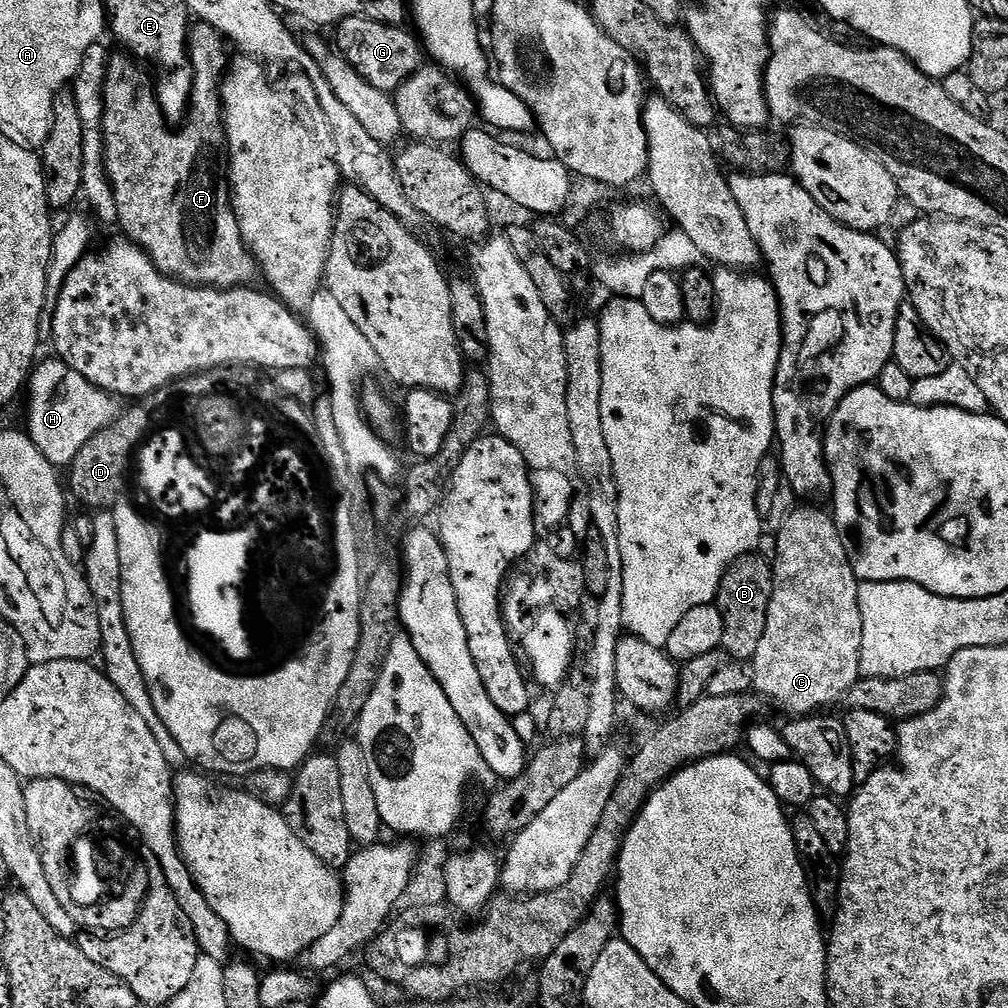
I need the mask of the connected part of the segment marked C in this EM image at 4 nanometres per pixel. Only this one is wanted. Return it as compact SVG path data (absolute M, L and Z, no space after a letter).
M797 505L786 518L783 526L776 532L776 558L773 557L772 581L774 590L771 592L770 607L767 610L765 633L758 649L756 649L751 662L754 666L754 690L771 703L776 702L790 716L815 715L825 711L826 708L847 695L849 689L861 679L860 662L862 646L862 614L858 606L858 590L860 581L854 574L848 551L845 548L844 538L837 528L835 517L827 510L816 506Z

